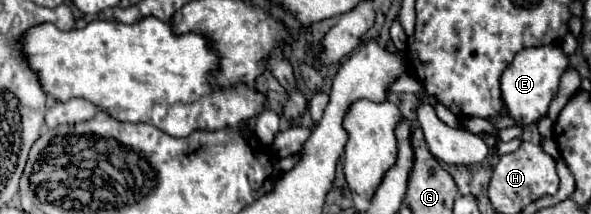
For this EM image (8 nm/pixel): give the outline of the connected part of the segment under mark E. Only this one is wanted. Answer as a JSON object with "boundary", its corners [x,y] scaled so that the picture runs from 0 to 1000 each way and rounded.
{"boundary":[[[917,210],[897,220],[873,248],[863,313],[849,341],[849,463],[856,481],[856,519],[873,556],[876,584],[897,584],[917,556],[927,528],[927,491],[944,425],[944,388],[951,341],[961,322],[964,276],[944,210]]]}

